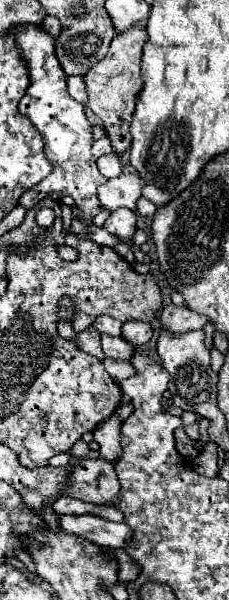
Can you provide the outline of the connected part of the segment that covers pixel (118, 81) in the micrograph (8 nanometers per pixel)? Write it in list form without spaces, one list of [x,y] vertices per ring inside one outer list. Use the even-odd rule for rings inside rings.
[[[135,23],[129,31],[115,35],[111,41],[109,53],[105,59],[99,61],[87,75],[87,93],[89,93],[89,103],[87,107],[101,119],[107,137],[113,143],[113,151],[121,157],[125,151],[131,147],[131,117],[135,111],[135,103],[139,99],[139,93],[143,89],[143,77],[141,77],[141,57],[143,57],[143,45],[147,43],[149,35],[143,23]]]

